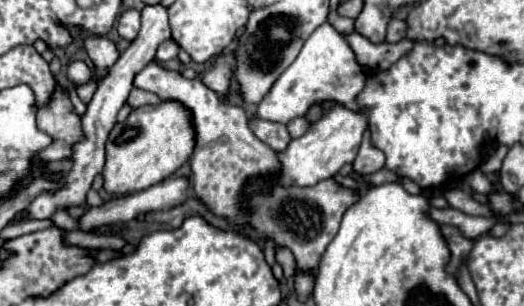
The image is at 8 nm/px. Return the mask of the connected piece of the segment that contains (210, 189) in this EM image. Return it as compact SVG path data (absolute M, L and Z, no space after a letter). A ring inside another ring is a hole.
M148 63L134 75L132 85L152 91L162 99L176 99L192 111L196 129L196 147L190 159L194 197L216 217L222 217L236 227L248 227L256 239L272 241L276 249L290 249L296 269L314 269L316 277L322 253L334 239L334 233L338 233L342 213L346 213L360 195L354 193L354 189L340 185L336 179L318 181L318 185L312 187L282 185L282 163L274 149L254 137L248 127L246 111L238 105L224 103L212 89L202 85L200 79L184 79L178 71ZM252 179L266 179L270 181L270 187L244 197L244 189Z

